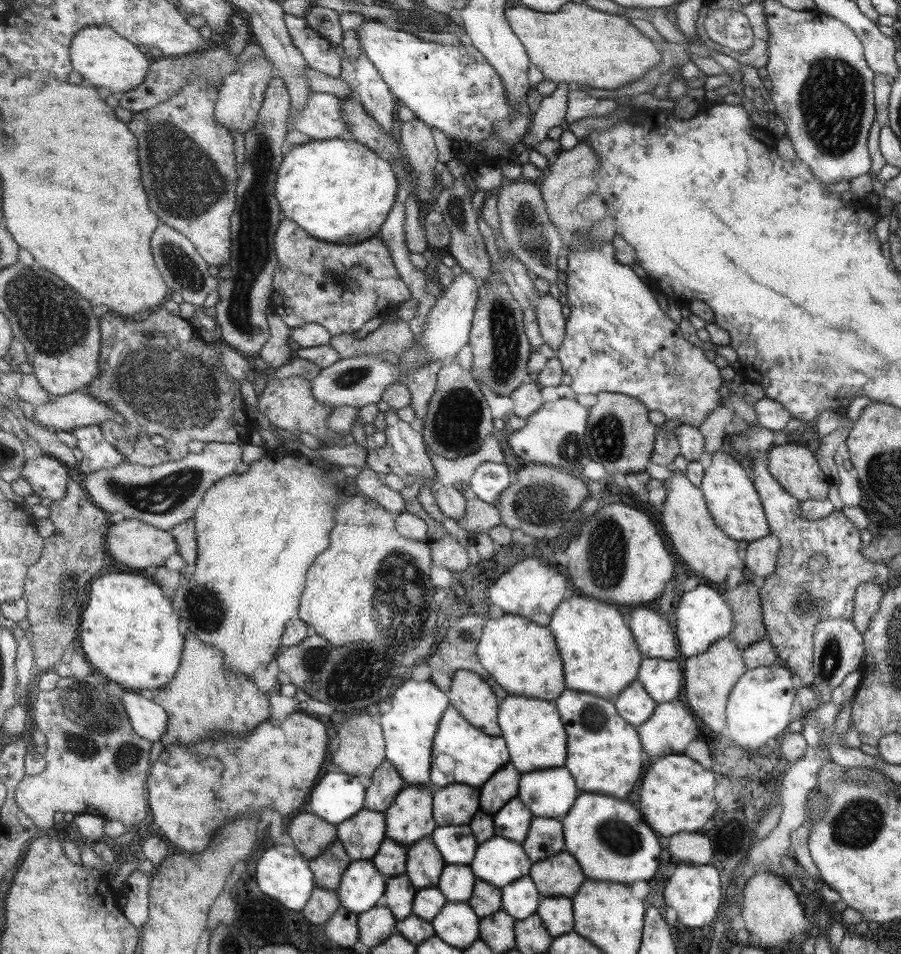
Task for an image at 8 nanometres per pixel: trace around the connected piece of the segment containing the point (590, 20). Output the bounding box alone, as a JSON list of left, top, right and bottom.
[503,1,661,90]

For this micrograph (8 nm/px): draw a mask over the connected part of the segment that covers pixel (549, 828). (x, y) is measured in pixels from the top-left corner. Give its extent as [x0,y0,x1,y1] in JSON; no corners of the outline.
[522,817,565,863]

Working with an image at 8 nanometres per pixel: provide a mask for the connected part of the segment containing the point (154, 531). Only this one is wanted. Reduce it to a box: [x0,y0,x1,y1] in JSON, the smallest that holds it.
[108,519,179,569]

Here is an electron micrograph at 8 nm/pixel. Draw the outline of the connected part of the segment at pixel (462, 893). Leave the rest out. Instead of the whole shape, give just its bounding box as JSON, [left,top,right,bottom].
[438,865,478,902]

